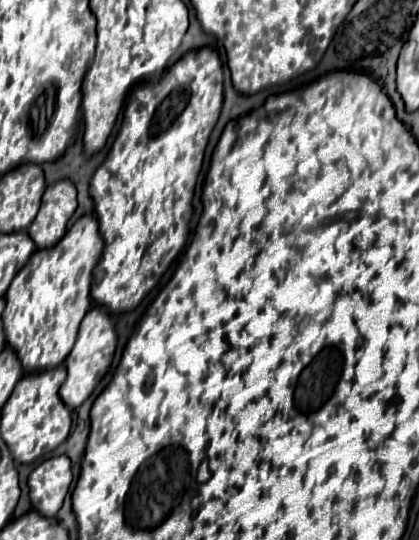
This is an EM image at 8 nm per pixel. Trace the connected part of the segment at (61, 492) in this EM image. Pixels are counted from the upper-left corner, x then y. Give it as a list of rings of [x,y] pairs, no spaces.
[[[66,454],[44,460],[38,468],[28,476],[30,486],[30,502],[36,512],[42,516],[56,516],[60,510],[64,496],[72,484],[70,458]]]

